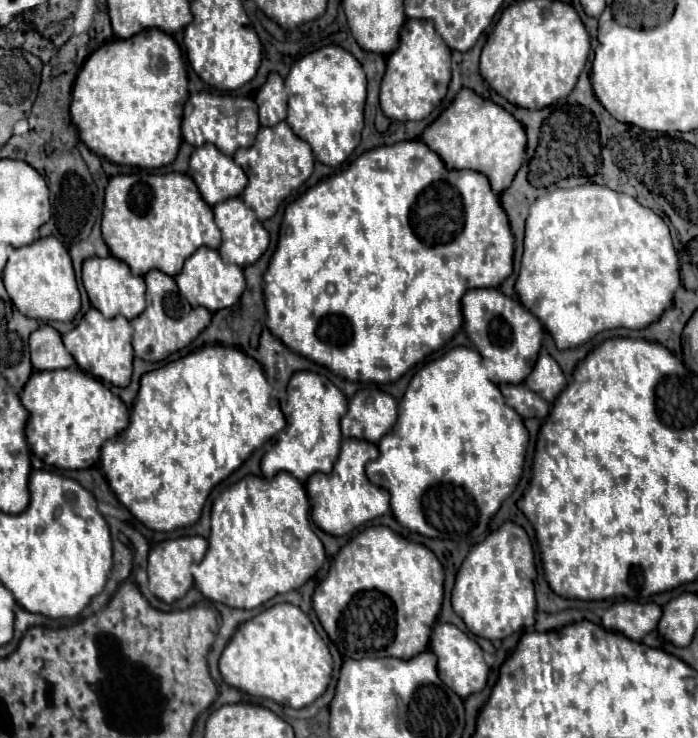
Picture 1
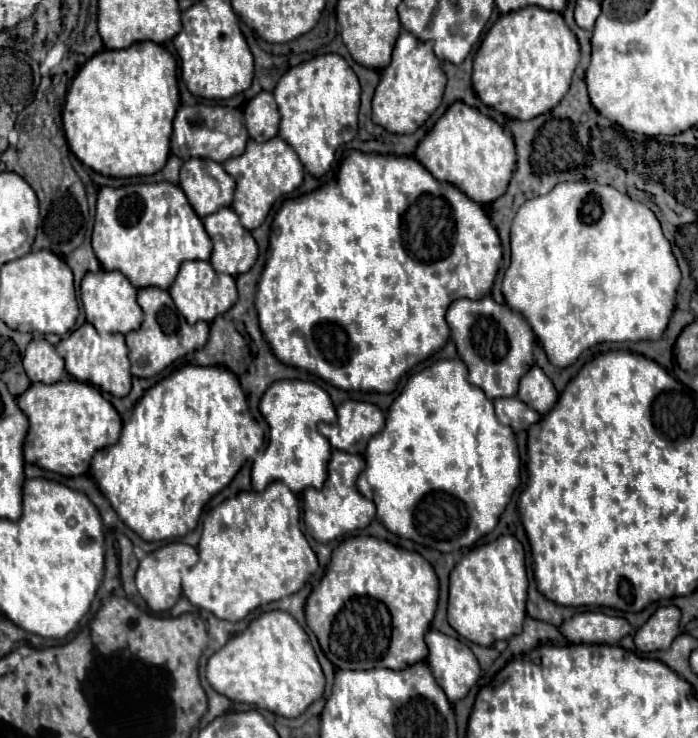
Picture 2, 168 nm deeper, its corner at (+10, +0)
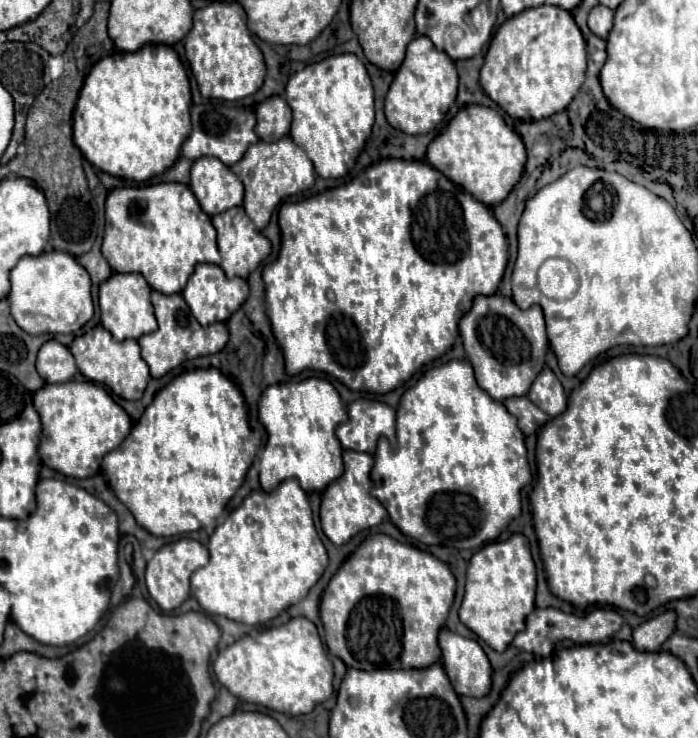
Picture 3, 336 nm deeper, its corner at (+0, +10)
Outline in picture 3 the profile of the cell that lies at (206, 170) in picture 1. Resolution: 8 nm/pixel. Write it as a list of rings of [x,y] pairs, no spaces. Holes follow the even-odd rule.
[[[212,156],[194,160],[190,172],[190,190],[208,216],[238,206],[244,200],[244,186],[240,178]]]

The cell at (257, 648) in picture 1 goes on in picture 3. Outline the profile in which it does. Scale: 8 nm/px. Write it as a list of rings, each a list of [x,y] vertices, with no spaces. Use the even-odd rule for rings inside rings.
[[[302,616],[260,634],[242,636],[232,646],[220,650],[212,668],[218,682],[234,696],[290,716],[308,714],[316,704],[332,696],[332,662],[324,652],[316,626]]]

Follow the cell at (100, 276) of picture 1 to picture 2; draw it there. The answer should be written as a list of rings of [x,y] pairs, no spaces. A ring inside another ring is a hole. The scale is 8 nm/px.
[[[96,272],[96,274],[86,274],[82,284],[80,284],[80,298],[84,304],[86,320],[100,332],[100,334],[128,334],[132,330],[140,328],[142,322],[142,310],[136,302],[138,290],[130,284],[130,280],[120,274],[120,272]]]

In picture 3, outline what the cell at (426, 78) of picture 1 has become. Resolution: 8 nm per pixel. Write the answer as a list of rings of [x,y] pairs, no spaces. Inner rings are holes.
[[[416,36],[408,44],[406,58],[402,66],[396,70],[390,90],[386,94],[384,104],[386,120],[390,126],[406,134],[426,134],[444,120],[444,114],[456,100],[456,90],[458,90],[458,72],[450,56],[434,48],[428,36]],[[450,64],[452,64],[452,78],[450,78]]]

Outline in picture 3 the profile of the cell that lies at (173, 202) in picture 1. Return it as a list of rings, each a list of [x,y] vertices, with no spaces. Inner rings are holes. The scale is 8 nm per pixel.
[[[180,182],[114,188],[106,198],[102,254],[114,272],[138,272],[154,290],[166,294],[182,292],[196,264],[220,264],[216,230],[192,190]]]

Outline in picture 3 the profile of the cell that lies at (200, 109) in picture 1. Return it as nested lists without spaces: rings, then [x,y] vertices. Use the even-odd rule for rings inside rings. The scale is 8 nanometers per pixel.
[[[202,102],[190,108],[192,118],[192,132],[182,144],[182,156],[196,160],[200,156],[214,156],[222,160],[226,166],[232,166],[238,162],[244,152],[258,142],[258,136],[254,132],[254,112],[248,108],[238,106],[226,106],[226,104],[214,104],[214,102]]]

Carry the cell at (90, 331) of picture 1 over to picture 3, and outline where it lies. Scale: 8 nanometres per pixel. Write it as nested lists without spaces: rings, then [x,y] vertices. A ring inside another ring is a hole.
[[[102,324],[90,328],[82,336],[76,336],[70,344],[70,352],[74,354],[78,370],[92,382],[108,386],[114,394],[126,400],[142,398],[142,392],[150,380],[148,364],[140,356],[140,346],[136,340],[116,340]]]

